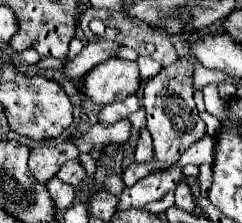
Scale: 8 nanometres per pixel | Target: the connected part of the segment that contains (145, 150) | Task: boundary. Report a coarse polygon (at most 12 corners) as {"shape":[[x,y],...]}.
{"shape":[[146,128],[140,130],[136,162],[148,162],[152,140]]}

